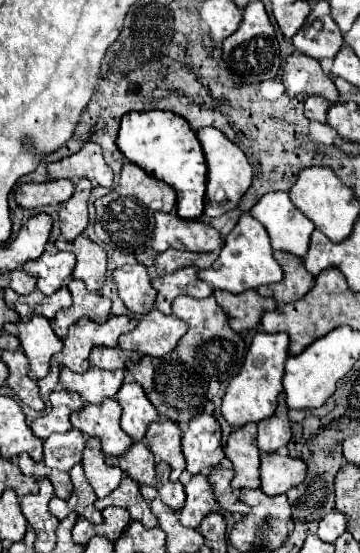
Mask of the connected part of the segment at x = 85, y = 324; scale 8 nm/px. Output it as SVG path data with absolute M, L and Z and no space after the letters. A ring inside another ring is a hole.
M111 317L105 323L95 323L91 319L79 319L69 327L67 337L63 339L63 349L53 355L51 363L69 367L75 373L85 373L89 369L89 353L93 345L115 347L117 339L135 329L137 321L131 317Z

